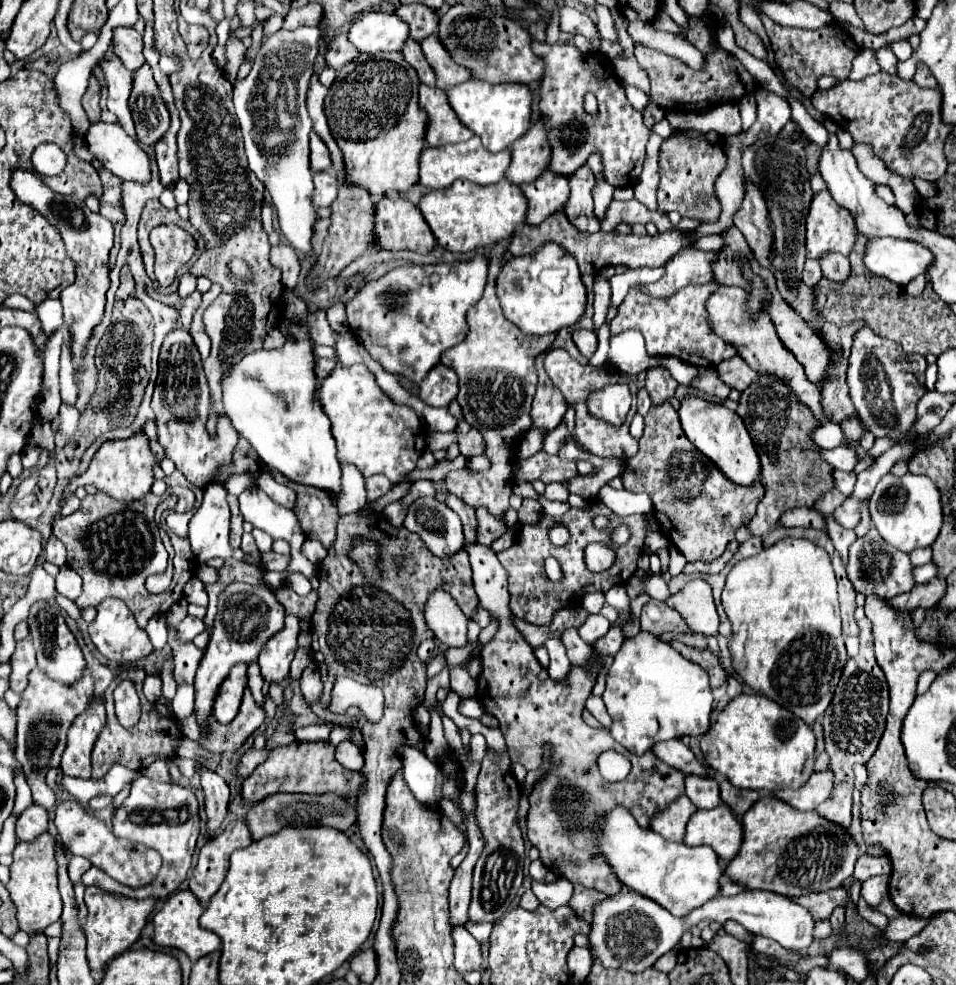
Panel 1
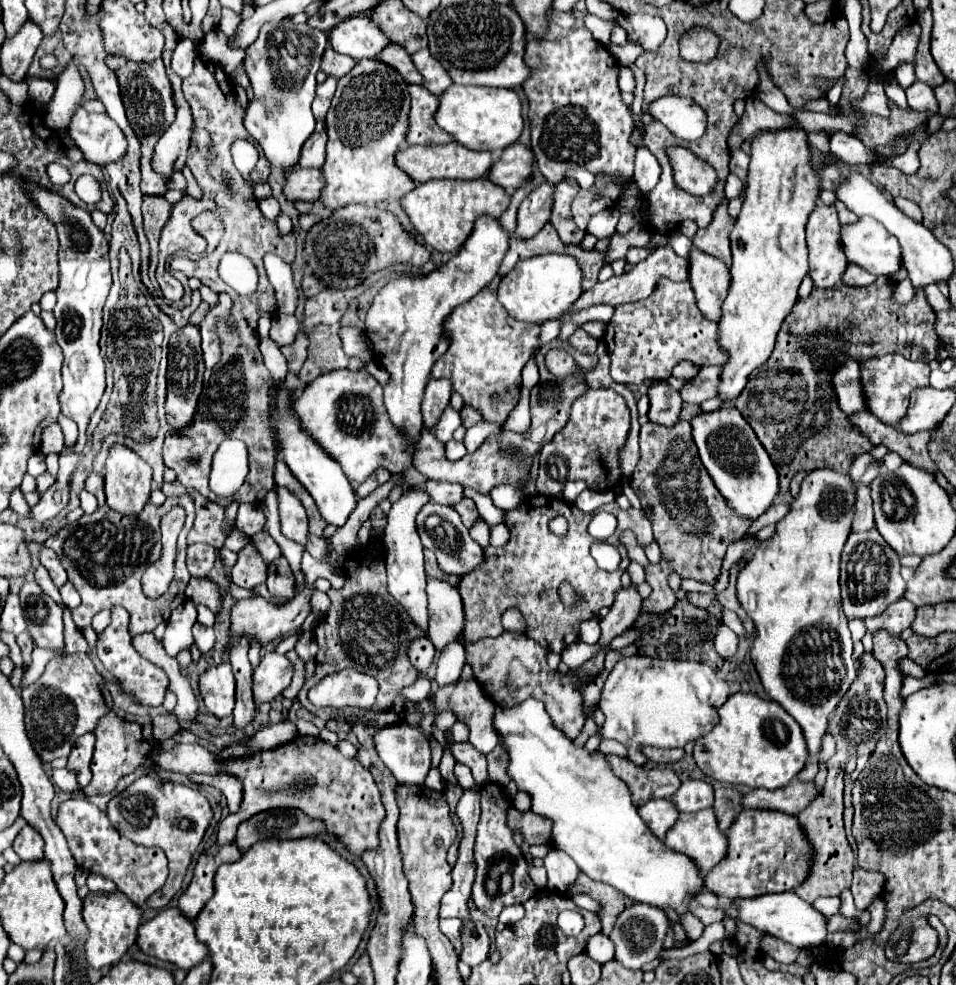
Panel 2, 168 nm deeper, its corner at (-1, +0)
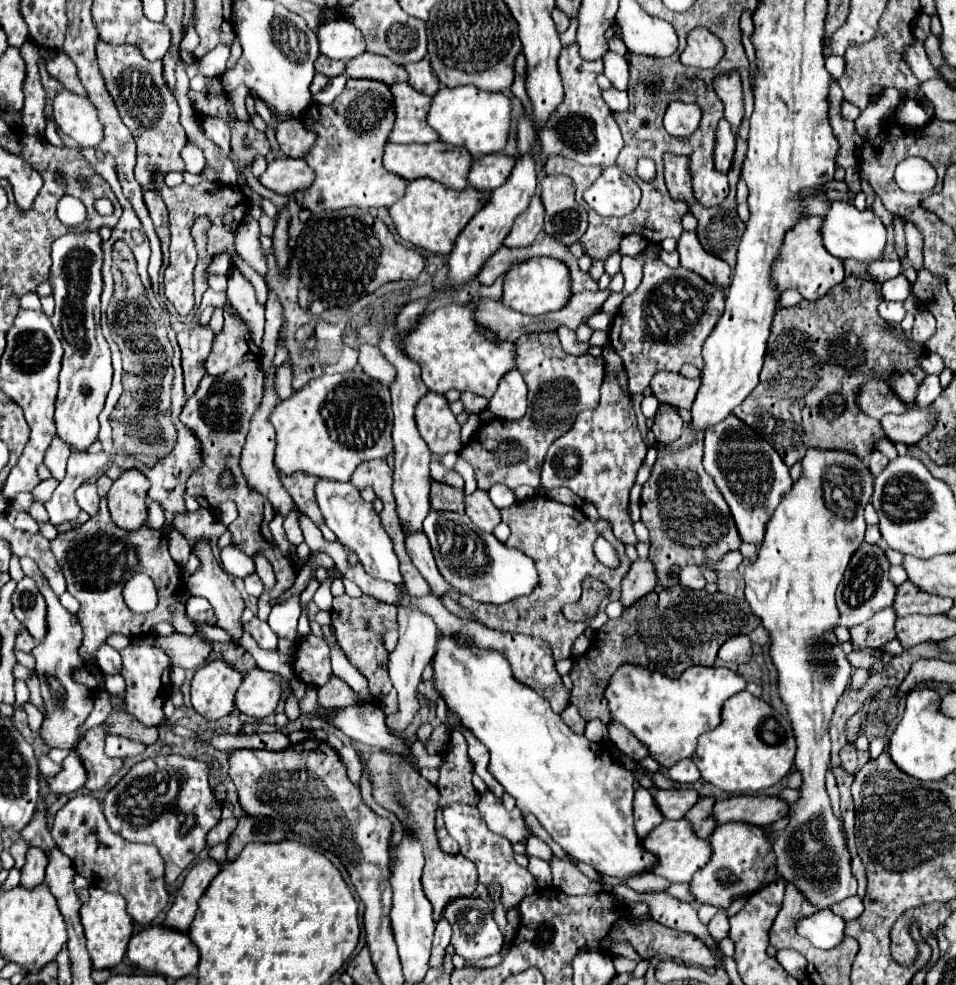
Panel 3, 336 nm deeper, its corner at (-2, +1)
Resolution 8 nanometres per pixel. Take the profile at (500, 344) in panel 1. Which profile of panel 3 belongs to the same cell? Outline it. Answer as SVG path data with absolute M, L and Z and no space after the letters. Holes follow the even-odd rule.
M445 305L425 317L403 337L403 353L419 363L429 391L447 393L449 389L471 391L491 399L497 381L515 367L515 343L489 341L481 329L475 331L475 317L469 305Z

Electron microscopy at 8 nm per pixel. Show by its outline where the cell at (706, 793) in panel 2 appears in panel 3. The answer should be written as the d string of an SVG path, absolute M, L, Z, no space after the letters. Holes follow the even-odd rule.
M669 789L655 793L655 805L665 819L681 819L697 799L699 795L693 789Z

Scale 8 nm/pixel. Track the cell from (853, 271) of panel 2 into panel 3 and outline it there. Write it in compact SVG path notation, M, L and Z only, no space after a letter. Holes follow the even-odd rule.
M881 259L881 261L867 265L867 271L877 283L885 283L885 281L889 281L901 273L901 261L899 259L895 259L895 261Z

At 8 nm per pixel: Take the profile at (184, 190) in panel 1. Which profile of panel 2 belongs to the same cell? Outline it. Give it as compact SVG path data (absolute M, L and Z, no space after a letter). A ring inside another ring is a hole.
M184 166L182 174L185 176L185 179L187 181L186 193L196 199L202 198L202 190L197 185L191 170L188 170L188 166Z

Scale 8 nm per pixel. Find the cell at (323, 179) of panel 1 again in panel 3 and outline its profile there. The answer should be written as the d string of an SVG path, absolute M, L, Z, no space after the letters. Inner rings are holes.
M275 159L267 165L265 173L259 177L261 185L279 193L279 195L291 195L295 191L307 189L313 183L313 169L303 159Z

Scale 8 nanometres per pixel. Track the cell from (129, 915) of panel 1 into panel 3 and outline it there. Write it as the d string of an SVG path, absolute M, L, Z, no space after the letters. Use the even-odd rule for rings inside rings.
M89 887L89 901L81 907L81 925L87 937L87 951L95 969L113 969L127 953L127 943L133 933L133 921L125 911L125 899L99 887Z

